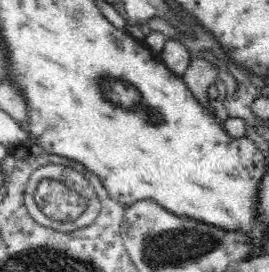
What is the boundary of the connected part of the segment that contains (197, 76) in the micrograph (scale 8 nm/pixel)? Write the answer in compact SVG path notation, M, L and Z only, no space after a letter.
M201 57L190 60L190 64L181 76L185 85L206 111L212 111L208 89L216 82L215 77L217 77L217 67Z

